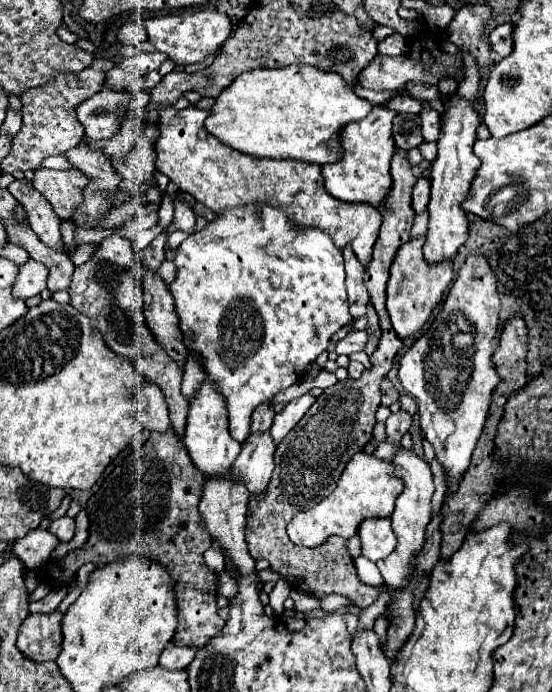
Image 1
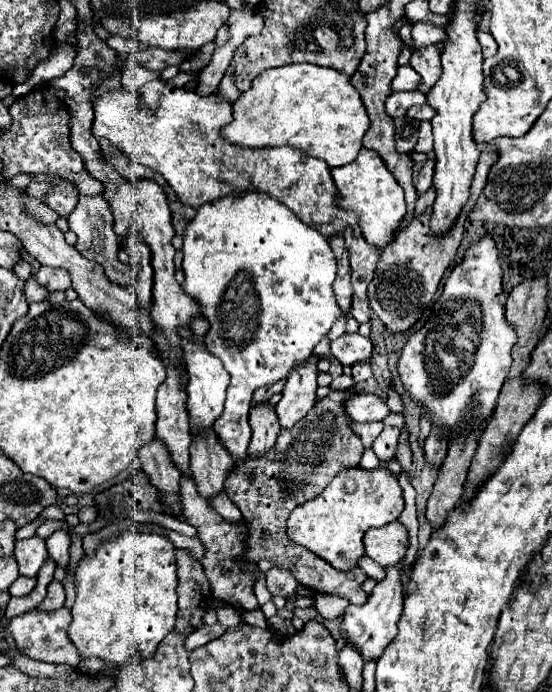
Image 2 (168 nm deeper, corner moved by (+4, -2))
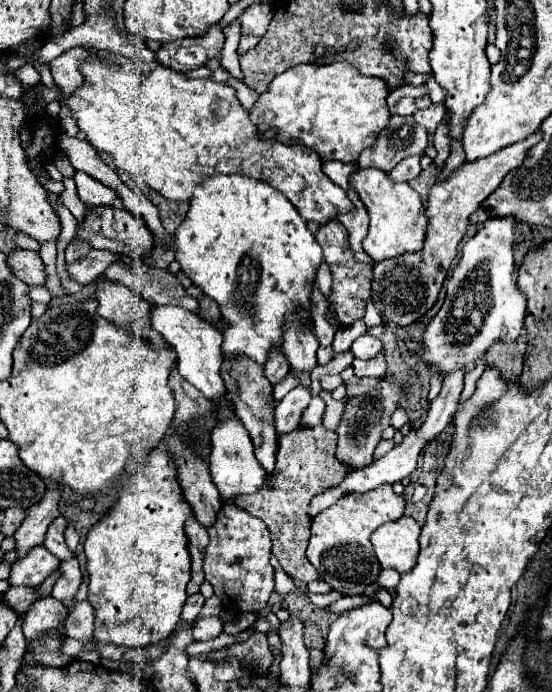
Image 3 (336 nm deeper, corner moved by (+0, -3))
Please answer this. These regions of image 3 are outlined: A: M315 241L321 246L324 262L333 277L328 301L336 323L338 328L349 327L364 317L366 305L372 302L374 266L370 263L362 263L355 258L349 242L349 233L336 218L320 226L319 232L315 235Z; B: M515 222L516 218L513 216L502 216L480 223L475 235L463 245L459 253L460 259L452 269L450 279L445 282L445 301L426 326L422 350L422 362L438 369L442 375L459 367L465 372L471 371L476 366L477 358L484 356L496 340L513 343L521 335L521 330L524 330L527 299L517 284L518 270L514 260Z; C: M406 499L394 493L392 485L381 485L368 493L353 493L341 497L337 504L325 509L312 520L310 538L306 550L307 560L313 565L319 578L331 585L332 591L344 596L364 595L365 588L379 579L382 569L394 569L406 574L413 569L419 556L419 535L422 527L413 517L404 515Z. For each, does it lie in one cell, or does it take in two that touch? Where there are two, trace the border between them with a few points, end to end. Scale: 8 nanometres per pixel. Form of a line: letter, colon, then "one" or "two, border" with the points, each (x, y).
A: one
B: one
C: two, border (403, 515), (395, 520), (381, 524), (370, 535), (369, 542), (382, 568)

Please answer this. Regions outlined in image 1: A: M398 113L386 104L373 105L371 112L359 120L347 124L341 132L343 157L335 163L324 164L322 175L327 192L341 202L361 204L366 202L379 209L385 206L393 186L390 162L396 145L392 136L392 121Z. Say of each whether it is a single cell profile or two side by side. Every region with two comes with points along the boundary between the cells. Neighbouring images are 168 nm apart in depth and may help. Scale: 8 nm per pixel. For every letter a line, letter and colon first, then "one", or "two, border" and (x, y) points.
A: one

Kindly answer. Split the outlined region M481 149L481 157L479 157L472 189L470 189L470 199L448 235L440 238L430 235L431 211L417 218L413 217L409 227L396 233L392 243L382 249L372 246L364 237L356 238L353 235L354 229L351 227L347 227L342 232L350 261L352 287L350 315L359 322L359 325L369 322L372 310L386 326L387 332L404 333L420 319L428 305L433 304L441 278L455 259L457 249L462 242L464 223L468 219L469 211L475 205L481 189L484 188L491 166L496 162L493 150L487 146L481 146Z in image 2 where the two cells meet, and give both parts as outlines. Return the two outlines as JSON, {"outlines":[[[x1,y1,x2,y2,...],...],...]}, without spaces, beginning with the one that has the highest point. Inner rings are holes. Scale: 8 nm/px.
{"outlines":[[[481,146,481,149,481,157,479,157,472,189,470,189,470,199,448,235,440,238,430,235,431,211,428,211,417,218,413,217,409,227,396,233,392,243,380,249,380,260,373,280,368,286,368,300,370,309,386,326,387,332,407,332,424,314,428,305,433,304,441,278,455,259,457,249,462,242,464,223,468,219,469,211,475,205,481,189,484,188,491,166,496,162,493,150,487,146]],[[347,227,342,232,345,248,350,261,352,303,350,315,359,325,369,322,370,304,368,300,368,286,373,280,374,272,380,260,380,249,369,244,364,237,353,235,354,229]]]}

